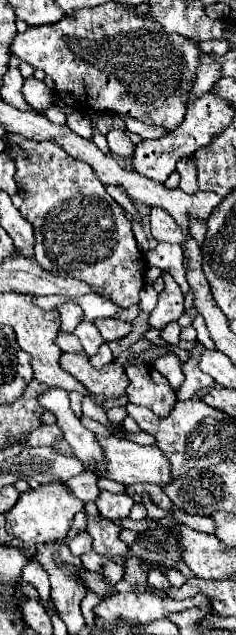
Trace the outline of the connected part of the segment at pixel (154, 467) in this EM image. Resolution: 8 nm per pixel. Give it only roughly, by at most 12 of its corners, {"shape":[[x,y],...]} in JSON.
{"shape":[[96,435],[104,477],[134,485],[172,483],[156,445]]}

